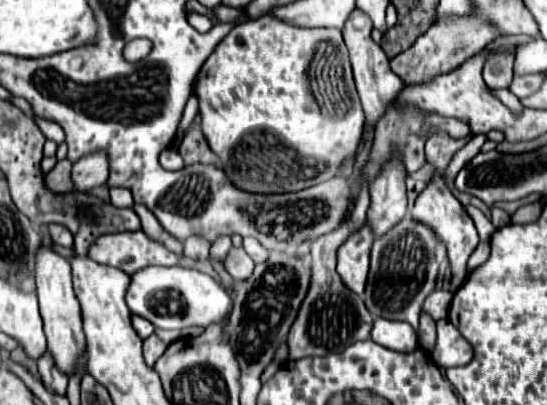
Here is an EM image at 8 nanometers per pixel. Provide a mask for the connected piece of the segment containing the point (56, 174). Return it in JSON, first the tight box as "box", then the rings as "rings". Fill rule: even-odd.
{"box":[45,159,73,193],"rings":[[[67,159],[59,161],[47,175],[45,175],[45,187],[51,191],[51,193],[65,193],[73,187],[71,179],[69,179],[69,173],[71,173],[71,163]]]}

